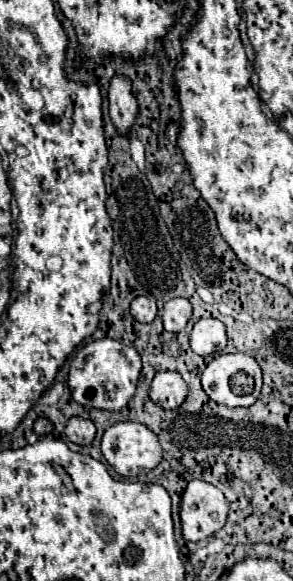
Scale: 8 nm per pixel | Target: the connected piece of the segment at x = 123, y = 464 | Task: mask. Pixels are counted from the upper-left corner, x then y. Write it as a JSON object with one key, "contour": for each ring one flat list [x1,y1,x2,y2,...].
{"contour":[[114,423,102,435,102,455,122,477,138,477,162,461,158,437,142,423]]}

